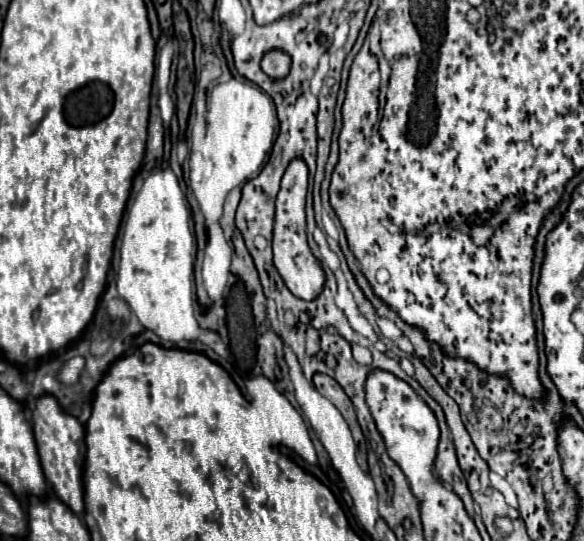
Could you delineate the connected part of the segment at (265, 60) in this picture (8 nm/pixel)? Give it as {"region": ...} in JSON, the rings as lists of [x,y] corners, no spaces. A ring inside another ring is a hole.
{"region":[[[269,50],[261,58],[261,70],[271,78],[283,78],[285,74],[289,74],[289,68],[291,68],[291,58],[281,50]]]}

